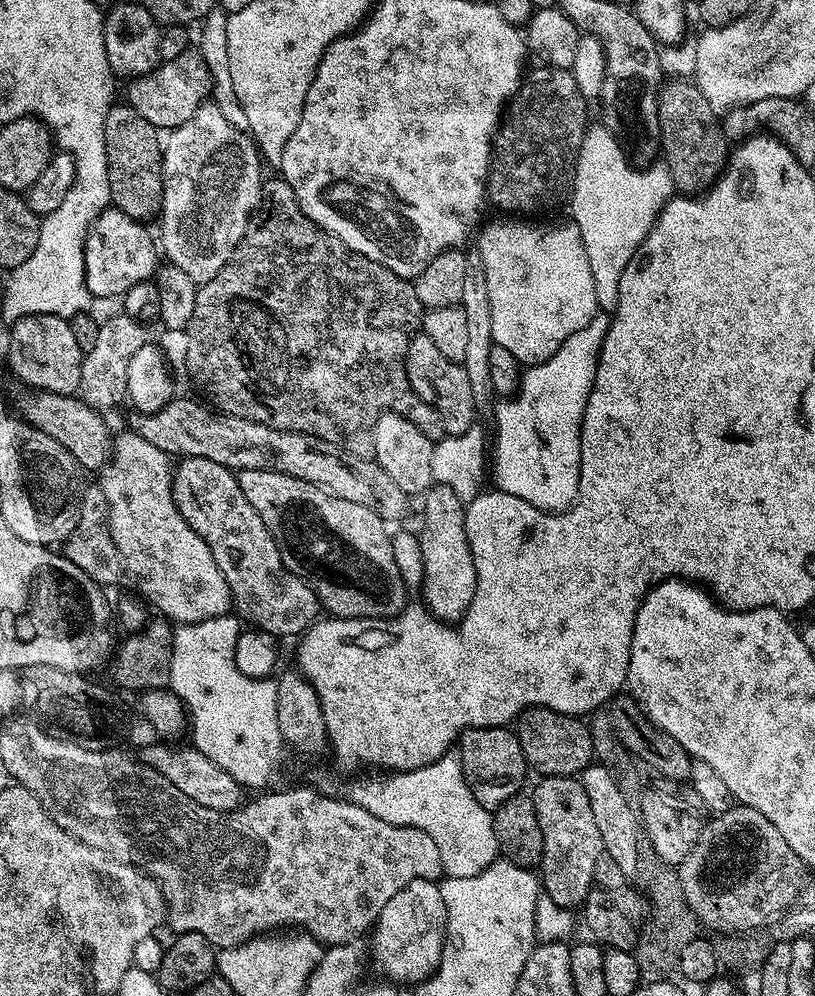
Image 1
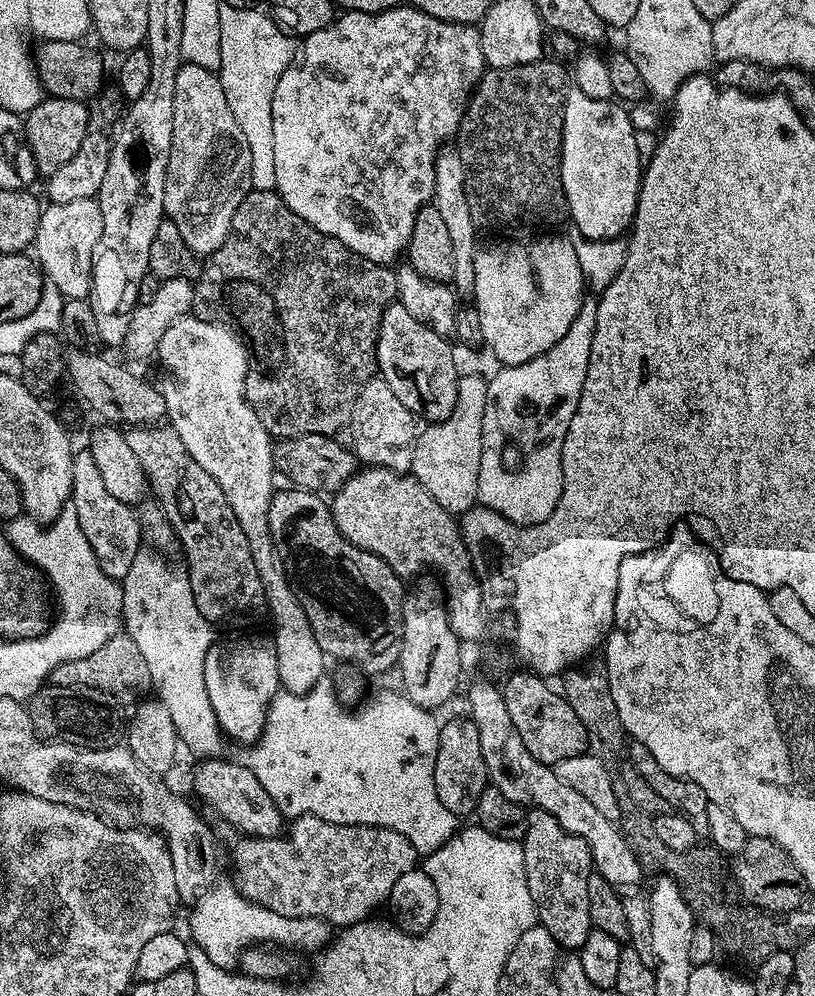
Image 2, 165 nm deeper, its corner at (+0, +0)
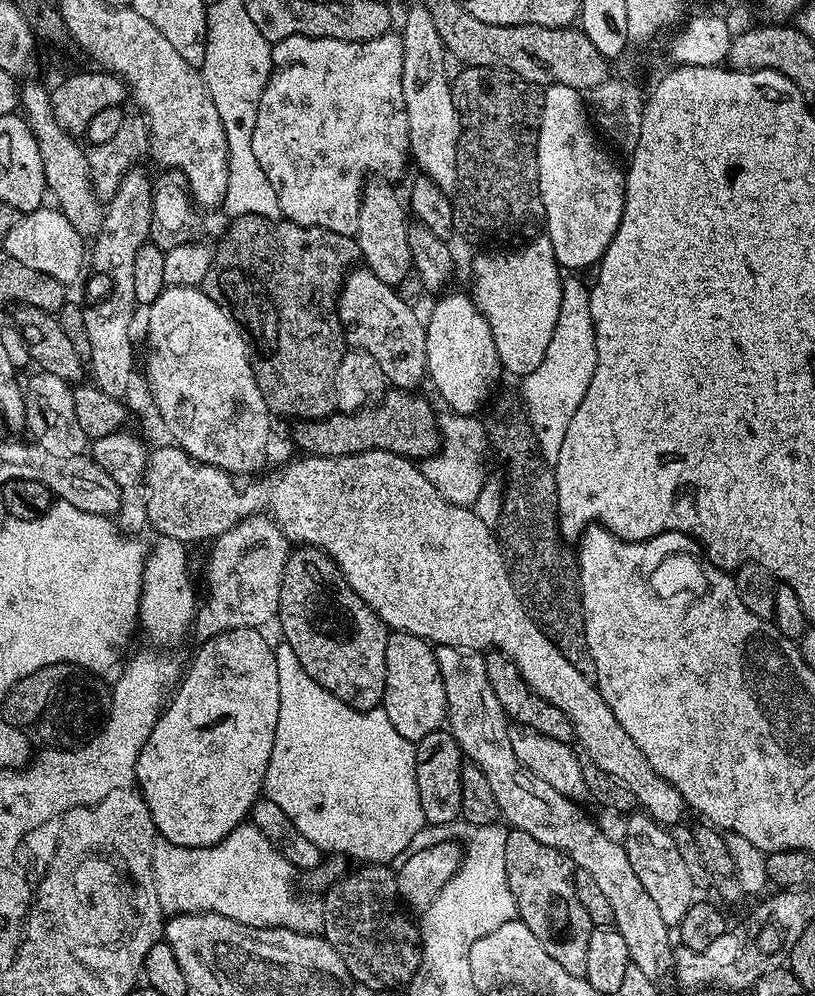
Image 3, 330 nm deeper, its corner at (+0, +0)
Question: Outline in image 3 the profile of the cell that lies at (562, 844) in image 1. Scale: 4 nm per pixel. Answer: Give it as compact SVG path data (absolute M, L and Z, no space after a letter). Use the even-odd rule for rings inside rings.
M512 828L506 838L506 882L510 882L510 894L514 894L516 899L518 918L523 924L530 926L531 932L538 937L538 942L542 942L546 954L550 954L550 958L554 958L554 962L561 964L569 974L584 977L586 949L594 926L590 922L590 914L586 914L586 906L578 902L572 859L565 852L538 842L538 838L530 838L526 830Z

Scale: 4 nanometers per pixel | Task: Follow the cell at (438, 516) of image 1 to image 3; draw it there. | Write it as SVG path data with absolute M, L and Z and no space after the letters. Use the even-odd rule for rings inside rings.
M389 631L386 642L386 686L382 707L386 718L394 722L394 730L398 730L402 738L418 742L426 738L426 734L441 731L448 714L446 686L438 670L436 648L428 641L409 632Z

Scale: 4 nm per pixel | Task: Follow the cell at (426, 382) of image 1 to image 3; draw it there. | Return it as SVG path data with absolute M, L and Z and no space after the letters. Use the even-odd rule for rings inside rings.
M357 266L345 275L343 285L339 289L338 315L341 325L346 329L347 343L367 354L372 354L391 387L416 390L421 387L420 383L425 383L428 376L425 321L419 320L415 310L396 292L398 291L393 285L376 277L367 267Z

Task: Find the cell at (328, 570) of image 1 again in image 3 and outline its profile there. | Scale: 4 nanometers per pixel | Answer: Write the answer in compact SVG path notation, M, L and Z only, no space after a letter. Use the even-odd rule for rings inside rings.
M312 550L309 556L304 552L307 551L293 551L282 574L278 625L284 631L283 643L294 650L306 674L333 692L339 700L345 700L351 708L358 708L361 712L379 708L386 686L386 642L390 629L380 621L376 611L346 583L325 552Z

